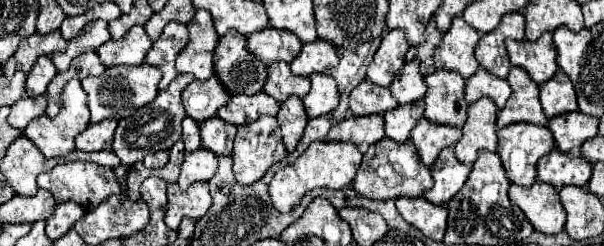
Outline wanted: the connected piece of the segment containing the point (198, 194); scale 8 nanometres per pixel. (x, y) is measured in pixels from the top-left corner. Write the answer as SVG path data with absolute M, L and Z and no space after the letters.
M196 182L188 190L180 190L176 184L168 186L168 206L166 206L166 226L176 230L182 218L198 220L212 206L212 196L206 182Z

